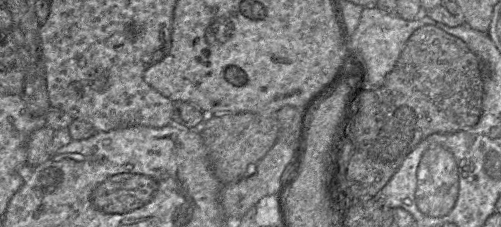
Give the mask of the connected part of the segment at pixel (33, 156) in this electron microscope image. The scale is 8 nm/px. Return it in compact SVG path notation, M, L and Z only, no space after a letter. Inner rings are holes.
M44 126L34 131L26 145L27 164L34 167L44 162L50 154L72 141L68 129Z

